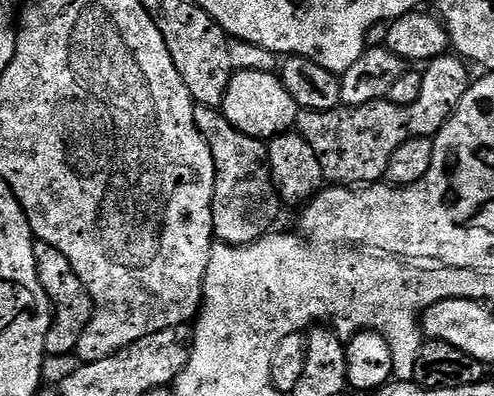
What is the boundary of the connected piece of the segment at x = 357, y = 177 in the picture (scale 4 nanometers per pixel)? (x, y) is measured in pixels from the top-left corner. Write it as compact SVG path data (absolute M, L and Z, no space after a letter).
M445 55L427 62L423 70L422 99L418 103L410 103L410 107L398 107L387 99L375 101L369 105L354 105L351 107L337 107L330 111L310 111L309 109L297 112L295 132L314 147L314 155L318 155L318 163L322 163L324 180L335 183L340 187L367 187L379 182L387 174L390 155L398 151L402 143L415 137L435 138L440 128L452 118L452 113L462 103L469 85L472 84L473 74L468 74L469 62L459 55Z

